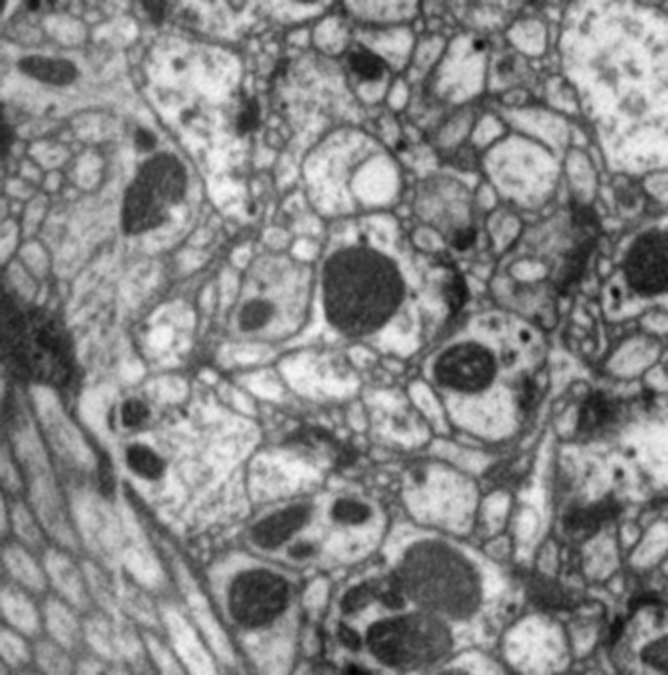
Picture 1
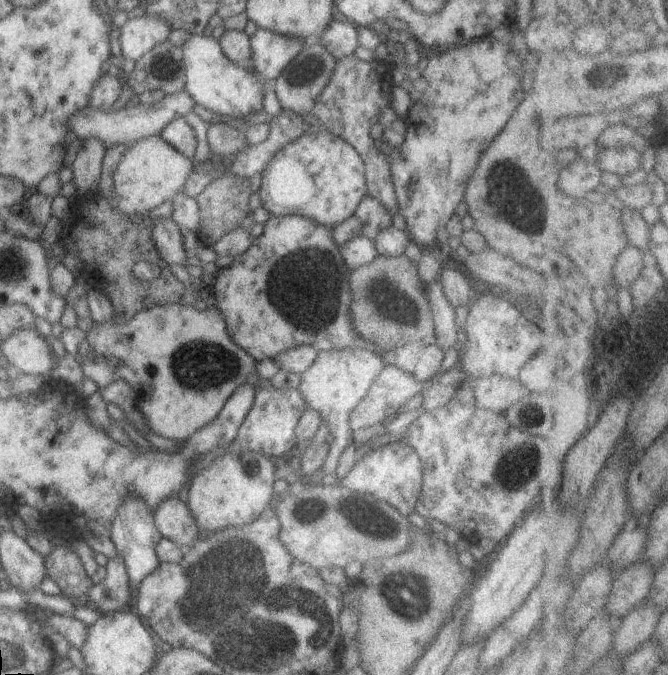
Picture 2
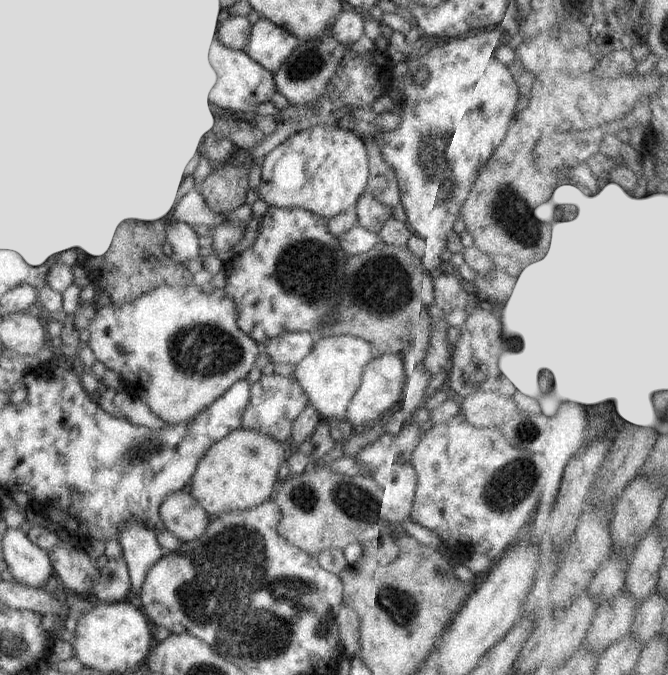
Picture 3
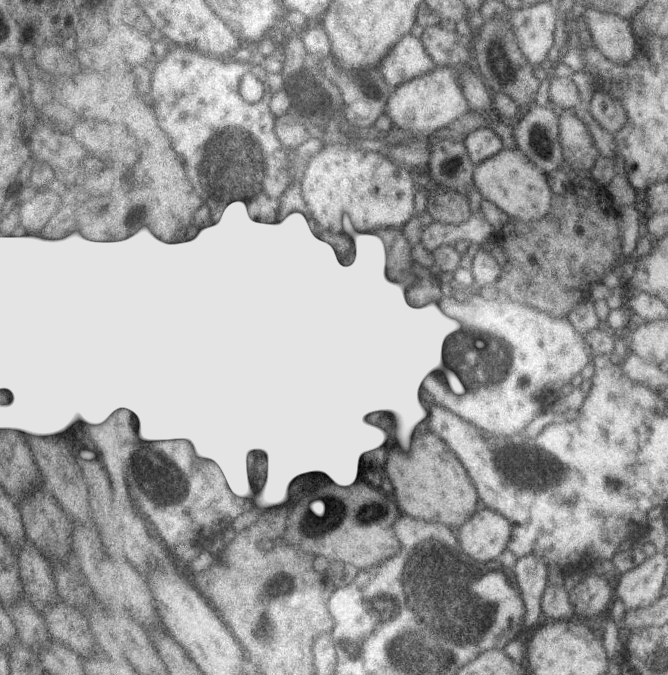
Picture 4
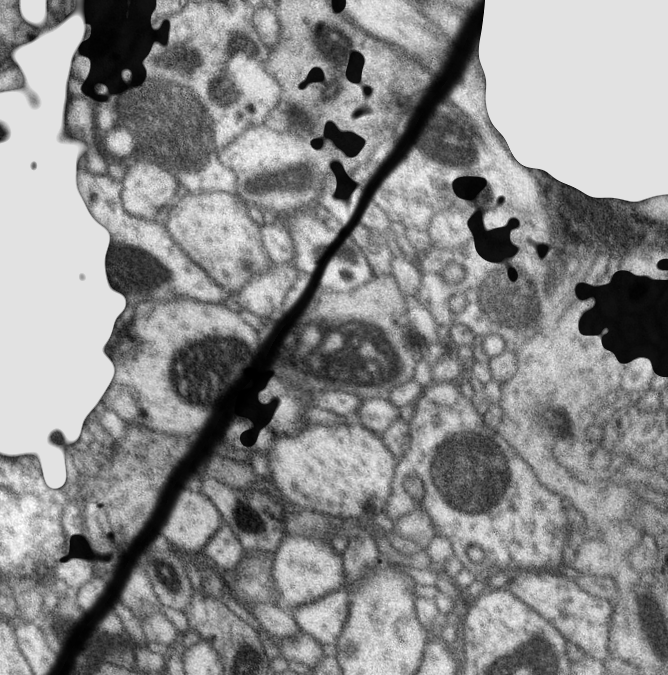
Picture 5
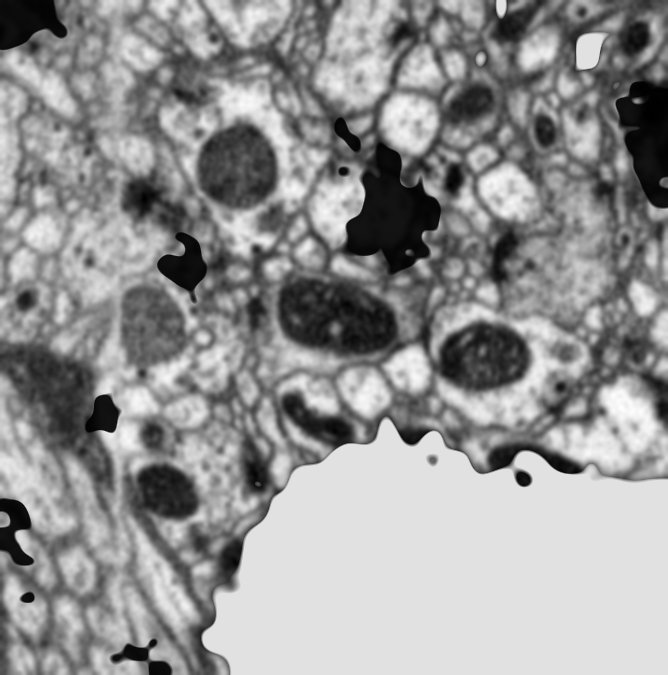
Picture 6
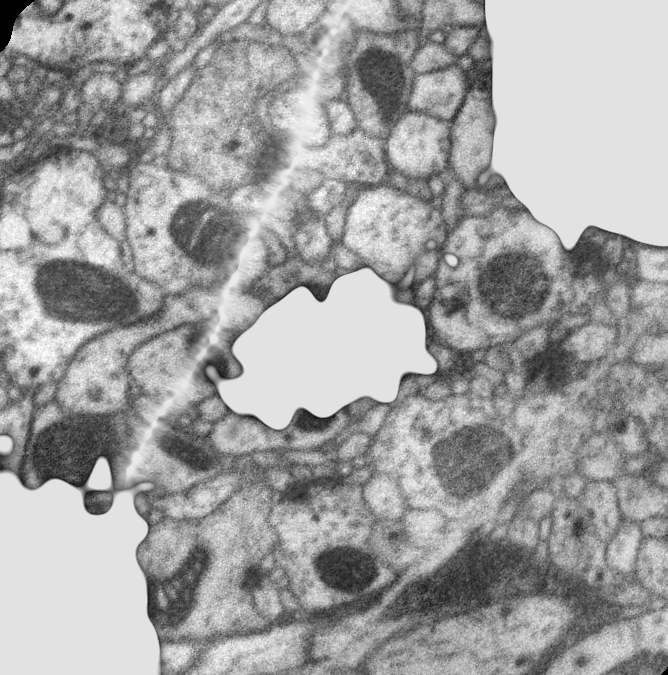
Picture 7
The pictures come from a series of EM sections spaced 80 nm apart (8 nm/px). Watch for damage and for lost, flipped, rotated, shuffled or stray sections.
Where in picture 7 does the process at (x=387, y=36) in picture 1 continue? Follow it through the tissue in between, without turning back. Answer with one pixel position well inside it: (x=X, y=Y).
(x=440, y=91)

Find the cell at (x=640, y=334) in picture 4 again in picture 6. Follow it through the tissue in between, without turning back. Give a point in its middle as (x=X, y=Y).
(x=667, y=332)

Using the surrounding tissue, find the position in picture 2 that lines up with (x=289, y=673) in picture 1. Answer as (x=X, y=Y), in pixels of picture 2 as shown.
(x=378, y=673)

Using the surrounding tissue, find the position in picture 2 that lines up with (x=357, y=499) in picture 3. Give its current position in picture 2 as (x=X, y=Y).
(x=354, y=512)

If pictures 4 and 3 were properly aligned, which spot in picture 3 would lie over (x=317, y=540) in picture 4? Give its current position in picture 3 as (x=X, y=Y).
(x=353, y=527)

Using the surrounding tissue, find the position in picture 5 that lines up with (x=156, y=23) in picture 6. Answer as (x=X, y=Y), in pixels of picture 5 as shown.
(x=585, y=590)

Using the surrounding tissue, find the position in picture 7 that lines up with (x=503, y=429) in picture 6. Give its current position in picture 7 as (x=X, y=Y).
(x=149, y=285)

